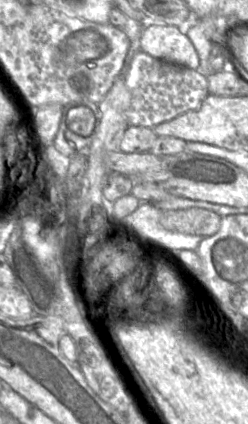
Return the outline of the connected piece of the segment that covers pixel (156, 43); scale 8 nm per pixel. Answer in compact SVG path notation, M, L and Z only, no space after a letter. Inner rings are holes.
M146 25L140 35L140 50L168 63L195 70L199 67L193 43L177 26Z

